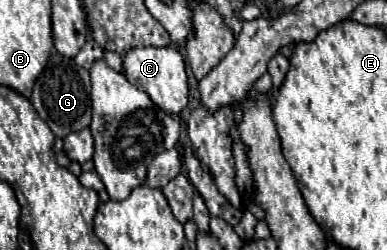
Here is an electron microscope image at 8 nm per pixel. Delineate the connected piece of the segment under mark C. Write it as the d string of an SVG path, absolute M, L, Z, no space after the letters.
M141 46L141 48L133 48L131 52L125 54L123 58L123 68L125 68L125 76L127 80L149 94L149 98L167 114L179 114L185 106L187 106L187 98L189 98L189 84L187 84L187 72L185 72L185 62L183 56L179 54L179 50L171 48L171 46L163 46L163 48L155 48L155 46Z

